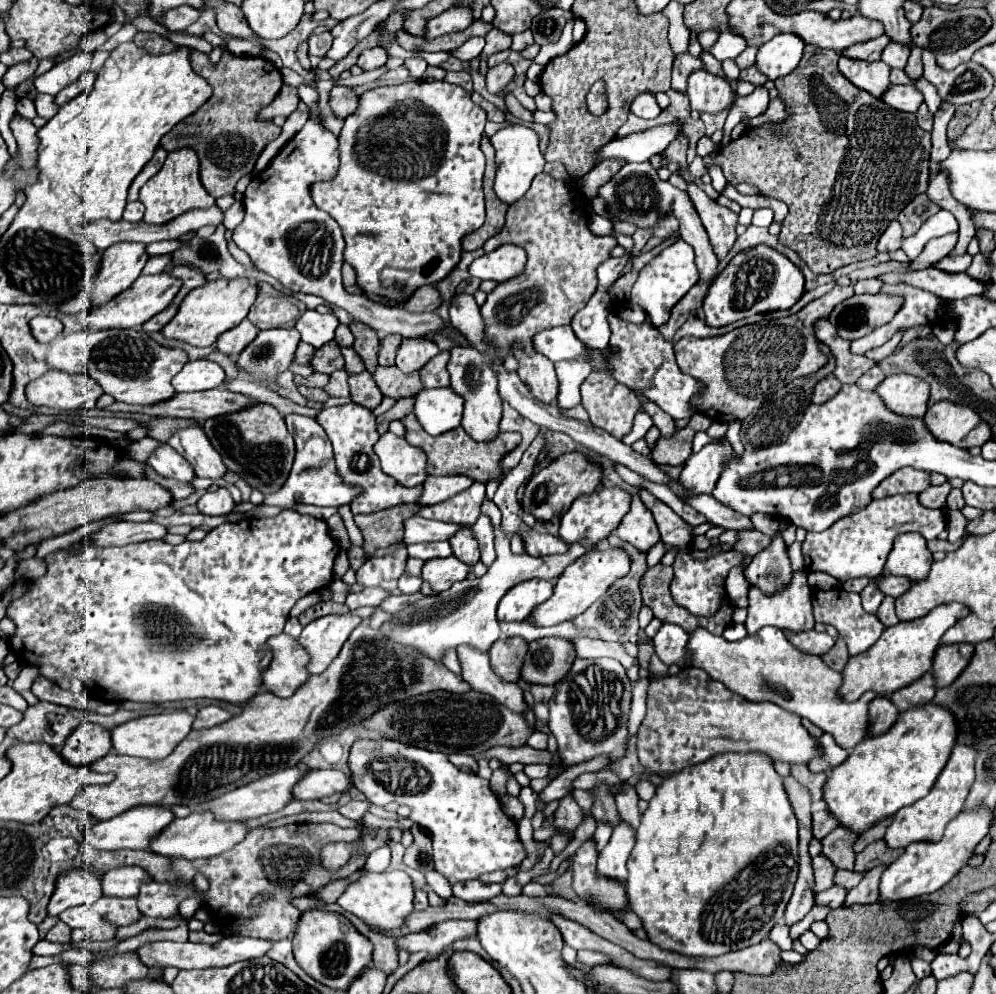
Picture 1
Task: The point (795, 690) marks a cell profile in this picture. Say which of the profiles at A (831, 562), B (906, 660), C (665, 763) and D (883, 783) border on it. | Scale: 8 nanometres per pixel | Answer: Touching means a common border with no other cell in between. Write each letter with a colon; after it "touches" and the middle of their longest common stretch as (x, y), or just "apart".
A: apart
B: touches (858, 697)
C: touches (742, 695)
D: touches (859, 741)

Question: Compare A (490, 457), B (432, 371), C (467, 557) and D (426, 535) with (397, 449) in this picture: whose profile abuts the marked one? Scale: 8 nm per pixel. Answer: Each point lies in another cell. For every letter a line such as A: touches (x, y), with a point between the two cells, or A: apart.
A: touches (423, 453)
B: apart
C: apart
D: apart

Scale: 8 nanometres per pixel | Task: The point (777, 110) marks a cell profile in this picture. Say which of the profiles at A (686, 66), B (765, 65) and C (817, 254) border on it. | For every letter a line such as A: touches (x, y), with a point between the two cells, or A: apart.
A: apart
B: apart
C: touches (787, 107)

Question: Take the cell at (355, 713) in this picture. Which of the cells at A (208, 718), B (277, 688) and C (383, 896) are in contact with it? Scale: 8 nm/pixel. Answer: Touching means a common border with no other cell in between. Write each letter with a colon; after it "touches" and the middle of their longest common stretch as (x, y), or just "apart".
A: touches (213, 726)
B: touches (290, 695)
C: apart

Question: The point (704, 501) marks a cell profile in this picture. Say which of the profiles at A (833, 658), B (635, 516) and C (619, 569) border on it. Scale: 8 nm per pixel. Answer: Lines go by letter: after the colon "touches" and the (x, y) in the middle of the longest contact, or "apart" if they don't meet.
A: apart
B: apart
C: apart

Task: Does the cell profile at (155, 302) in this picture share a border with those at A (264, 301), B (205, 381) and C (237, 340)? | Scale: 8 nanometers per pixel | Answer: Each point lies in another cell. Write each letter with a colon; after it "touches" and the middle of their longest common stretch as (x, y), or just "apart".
A: apart
B: apart
C: apart

